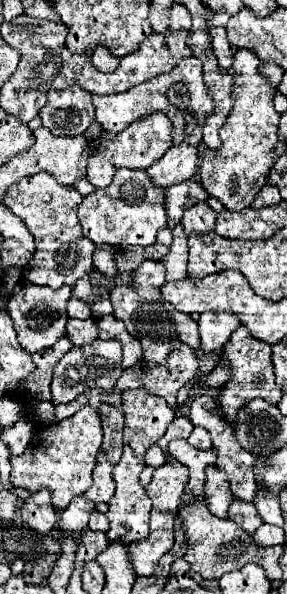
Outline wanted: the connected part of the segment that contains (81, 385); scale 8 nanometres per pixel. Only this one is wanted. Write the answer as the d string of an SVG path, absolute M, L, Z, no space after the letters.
M93 340L91 344L73 346L53 368L53 380L51 380L51 402L67 404L75 400L79 394L91 388L99 390L113 390L115 382L119 380L123 368L121 368L121 344L117 340Z

